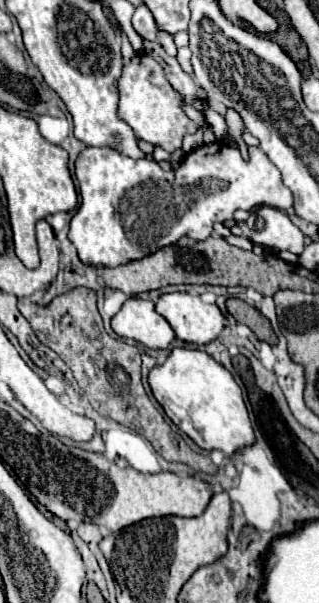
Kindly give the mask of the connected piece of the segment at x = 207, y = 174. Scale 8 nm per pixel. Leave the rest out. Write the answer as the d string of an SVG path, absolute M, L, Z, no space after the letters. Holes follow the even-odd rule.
M215 141L191 151L179 167L163 171L157 161L147 157L131 159L121 155L111 147L85 147L75 161L75 175L79 181L81 205L71 217L69 239L77 247L81 261L91 265L117 267L133 259L141 259L157 249L175 243L183 235L195 241L203 241L211 235L213 223L225 223L233 219L237 209L251 211L261 205L271 205L277 209L289 209L293 205L291 191L283 185L279 169L269 161L269 157L258 146L249 146L249 161L241 159L241 153L233 145ZM141 193L143 193L143 229L141 229Z

